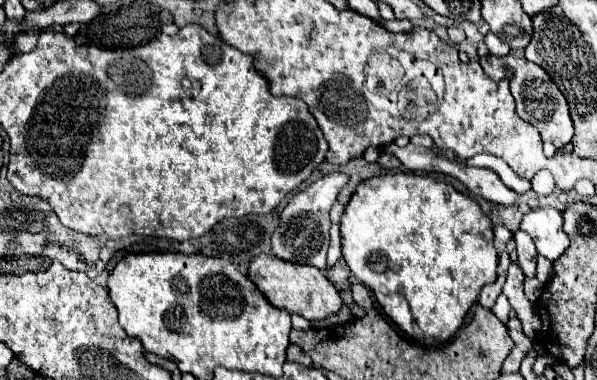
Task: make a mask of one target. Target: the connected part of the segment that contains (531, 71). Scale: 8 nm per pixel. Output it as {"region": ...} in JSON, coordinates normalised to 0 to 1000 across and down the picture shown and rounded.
{"region":[[[853,137],[849,147],[826,147],[826,142],[802,147],[802,168],[806,168],[809,189],[829,216],[843,211],[846,174],[859,174],[863,200],[853,216],[853,232],[856,232],[856,247],[859,247],[863,274],[866,274],[866,305],[876,311],[879,321],[886,321],[889,332],[896,332],[903,342],[910,374],[926,374],[933,389],[943,389],[946,379],[956,374],[960,316],[953,305],[953,279],[946,274],[946,253],[936,242],[936,232],[920,205],[920,195],[906,184],[906,174],[889,168],[886,158],[879,158],[876,147],[866,147],[859,137]]]}

